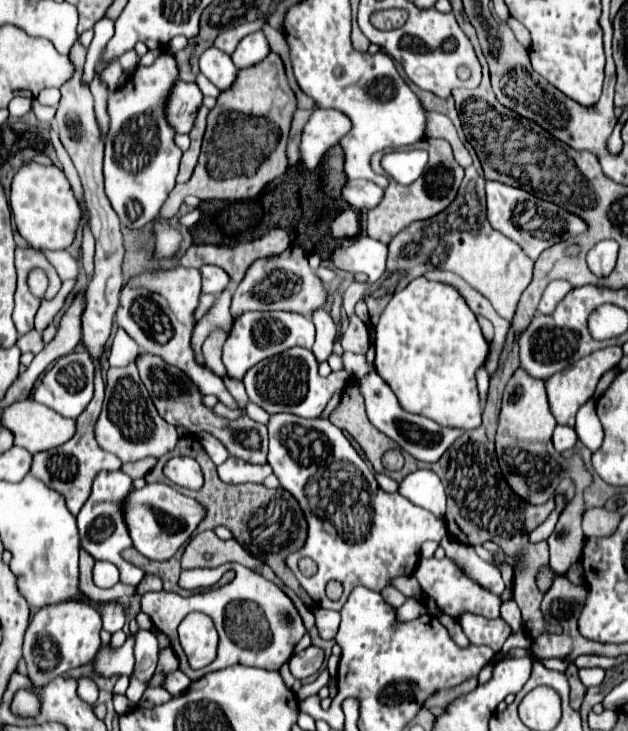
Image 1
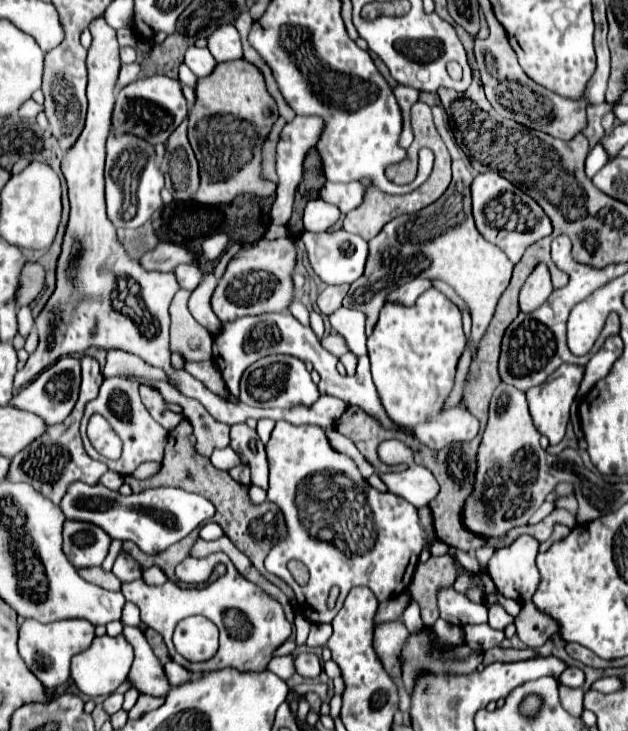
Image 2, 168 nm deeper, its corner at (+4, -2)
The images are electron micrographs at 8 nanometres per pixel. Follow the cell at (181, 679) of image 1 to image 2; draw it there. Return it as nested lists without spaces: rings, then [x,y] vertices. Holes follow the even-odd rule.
[[[125,626],[123,636],[129,640],[129,644],[135,650],[135,660],[131,666],[131,672],[127,676],[129,684],[139,692],[139,694],[149,694],[149,696],[165,696],[167,690],[171,688],[161,662],[155,658],[151,646],[145,640],[145,634],[135,628],[135,626]]]

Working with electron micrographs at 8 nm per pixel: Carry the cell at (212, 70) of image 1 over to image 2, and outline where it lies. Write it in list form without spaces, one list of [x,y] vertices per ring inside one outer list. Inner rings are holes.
[[[189,46],[189,50],[185,52],[185,60],[183,62],[199,78],[205,76],[205,74],[211,74],[213,72],[213,66],[217,64],[217,62],[213,62],[213,56],[209,54],[209,50],[197,48],[197,46]]]

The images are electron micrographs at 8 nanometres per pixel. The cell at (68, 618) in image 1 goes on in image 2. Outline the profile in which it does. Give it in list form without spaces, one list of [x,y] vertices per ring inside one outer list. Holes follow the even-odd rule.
[[[25,620],[19,628],[19,654],[27,668],[47,686],[57,688],[69,680],[69,662],[75,654],[89,648],[95,638],[95,628],[85,620],[59,620],[41,624],[37,620]]]

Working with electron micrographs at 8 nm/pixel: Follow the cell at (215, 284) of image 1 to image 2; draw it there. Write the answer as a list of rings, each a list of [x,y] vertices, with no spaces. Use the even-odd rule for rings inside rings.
[[[179,264],[173,268],[173,274],[177,278],[177,284],[185,290],[193,290],[203,276],[203,272],[195,264]]]

